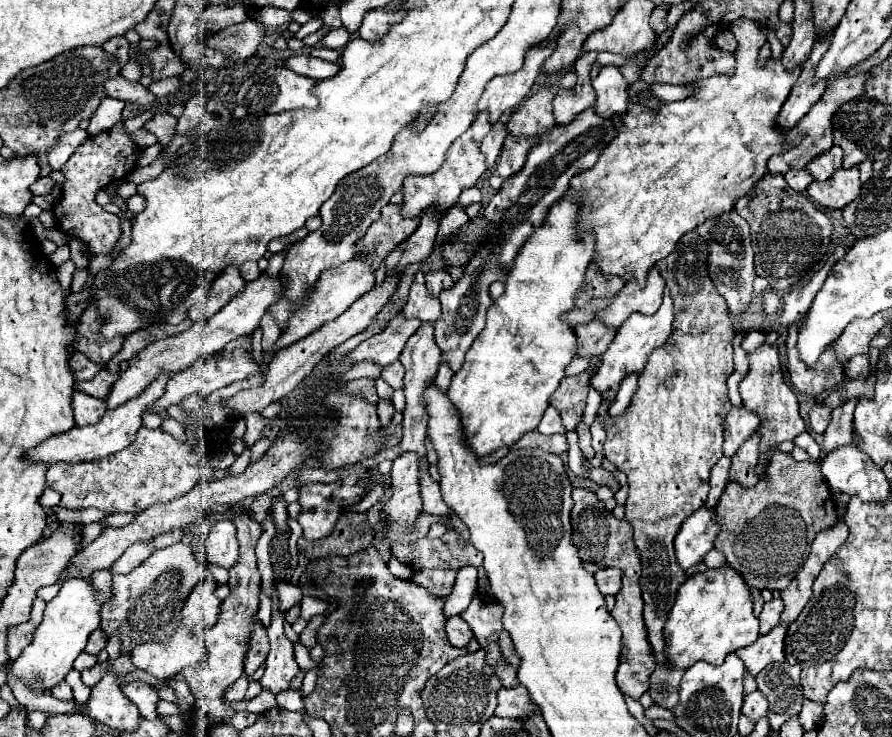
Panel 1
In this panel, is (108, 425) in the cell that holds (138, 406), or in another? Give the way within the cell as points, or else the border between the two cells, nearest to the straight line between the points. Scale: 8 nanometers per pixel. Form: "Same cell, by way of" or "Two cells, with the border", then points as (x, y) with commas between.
Same cell, by way of (115, 422)

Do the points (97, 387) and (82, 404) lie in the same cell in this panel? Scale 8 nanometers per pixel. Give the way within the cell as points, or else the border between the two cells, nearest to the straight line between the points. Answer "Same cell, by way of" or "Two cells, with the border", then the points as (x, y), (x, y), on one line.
Two cells, with the border (74, 391), (84, 392), (85, 394), (88, 394), (89, 396), (94, 396), (95, 398), (105, 398)

